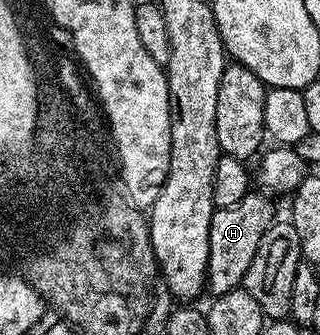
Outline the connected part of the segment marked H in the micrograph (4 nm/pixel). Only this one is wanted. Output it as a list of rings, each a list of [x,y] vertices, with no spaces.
[[[265,194],[244,196],[238,204],[230,208],[218,208],[211,218],[209,227],[209,275],[207,288],[214,297],[240,289],[245,282],[247,266],[261,241],[261,235],[274,223],[270,197]]]

